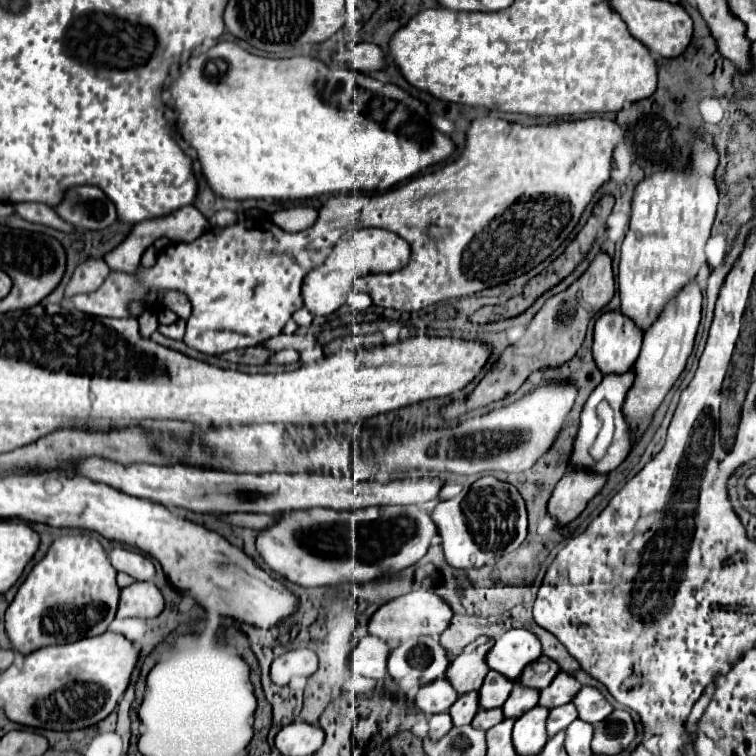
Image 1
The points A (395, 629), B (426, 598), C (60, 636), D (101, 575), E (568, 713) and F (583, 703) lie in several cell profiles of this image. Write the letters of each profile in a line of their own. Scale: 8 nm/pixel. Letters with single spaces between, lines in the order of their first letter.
A B
C D
E
F

